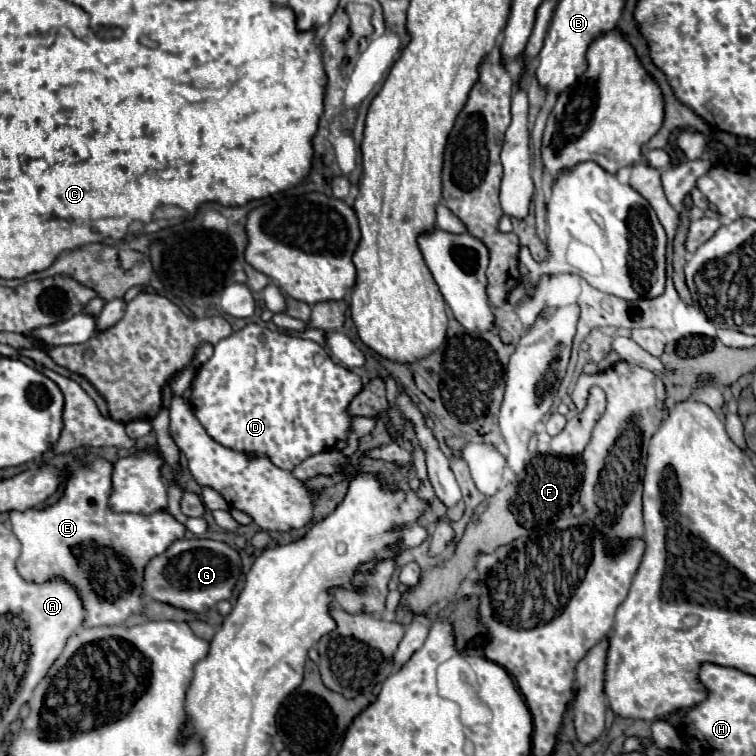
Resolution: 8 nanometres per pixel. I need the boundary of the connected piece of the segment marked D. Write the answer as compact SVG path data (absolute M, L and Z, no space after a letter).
M248 324L240 332L220 340L214 346L214 356L198 368L190 404L204 430L218 444L252 458L270 458L282 470L294 470L306 458L328 452L336 442L346 440L352 418L346 406L360 390L362 378L336 364L324 346L298 336L272 332L266 326Z

